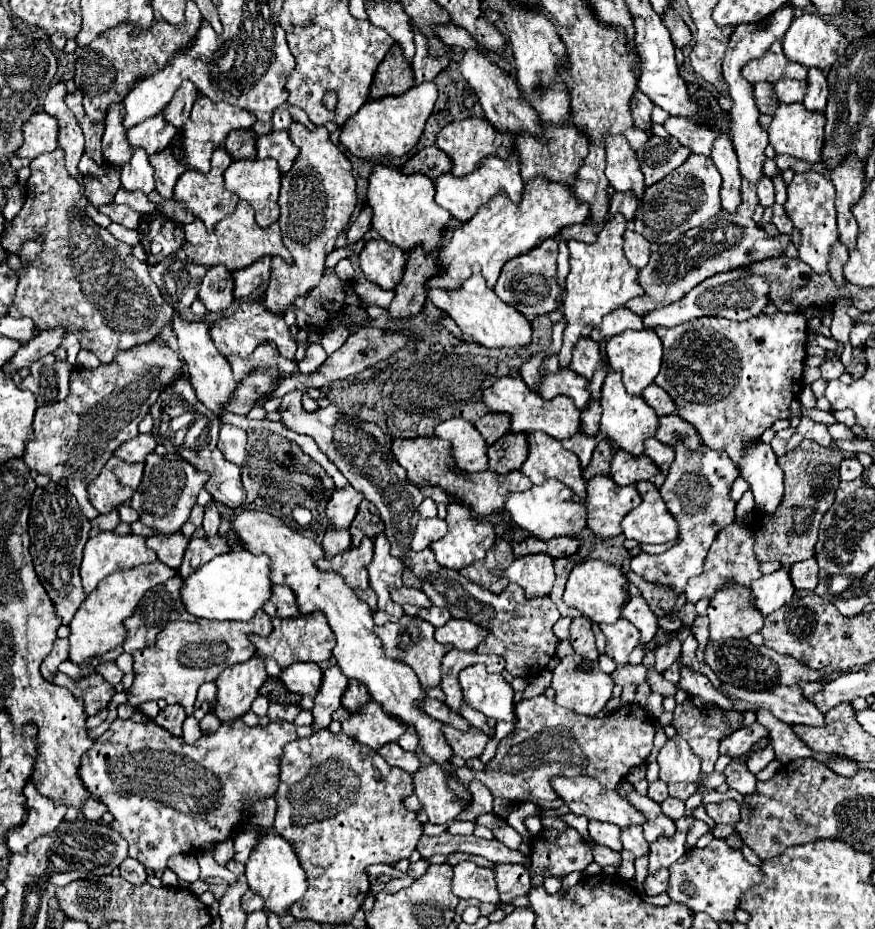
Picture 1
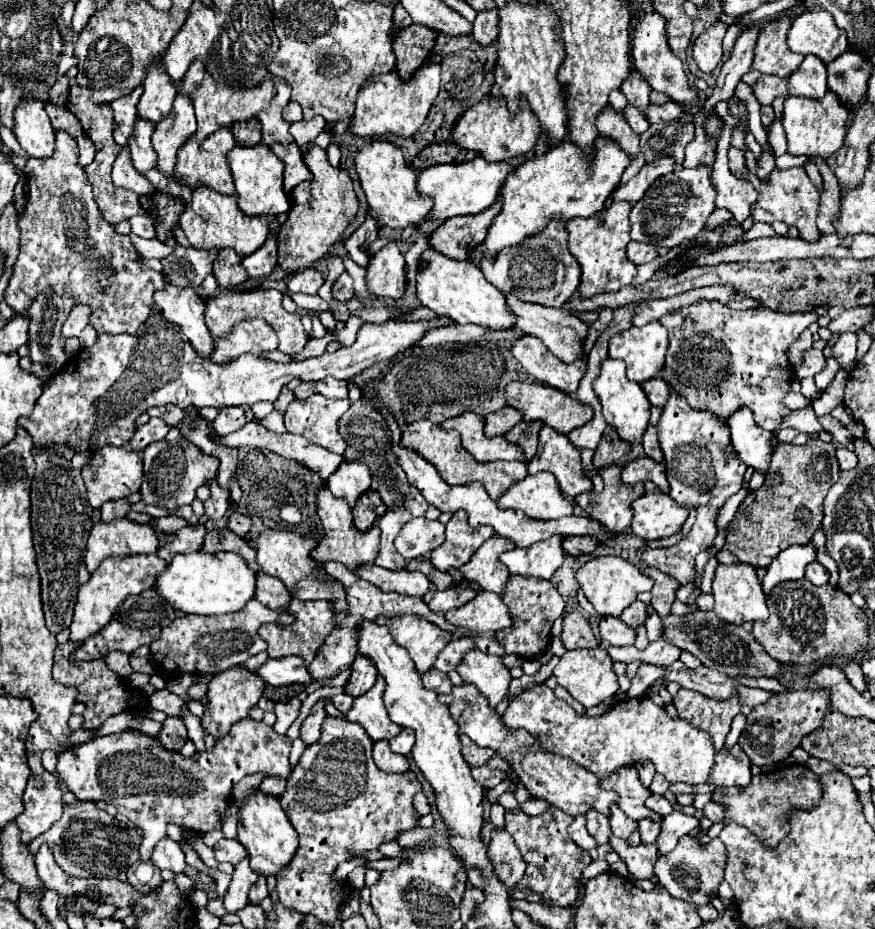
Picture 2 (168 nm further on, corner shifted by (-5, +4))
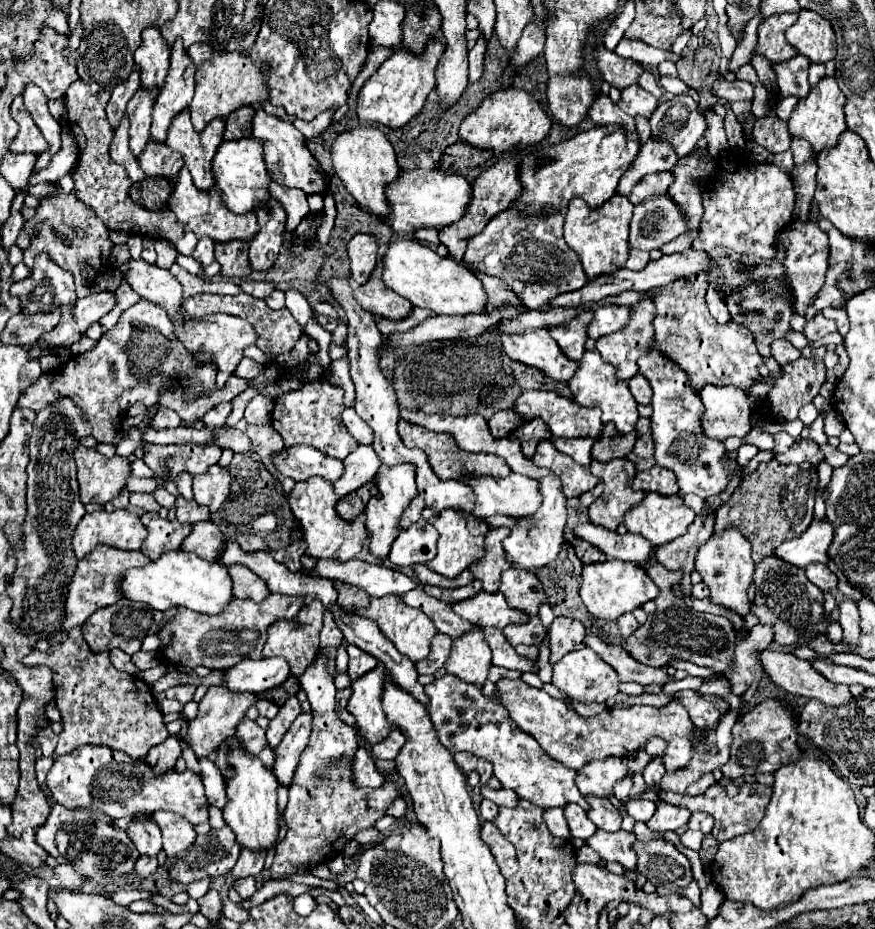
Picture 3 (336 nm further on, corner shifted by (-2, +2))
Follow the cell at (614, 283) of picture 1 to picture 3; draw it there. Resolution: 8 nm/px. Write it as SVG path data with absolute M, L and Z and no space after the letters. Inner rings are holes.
M625 196L609 198L601 208L591 210L581 198L569 202L565 214L565 242L581 258L587 280L597 280L601 274L613 274L623 268L623 260L629 258L629 222L633 204Z

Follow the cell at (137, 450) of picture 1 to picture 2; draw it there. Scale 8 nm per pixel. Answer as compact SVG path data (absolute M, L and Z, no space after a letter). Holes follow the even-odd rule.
M150 418L144 426L140 426L138 430L136 430L136 436L132 436L132 444L130 444L130 448L132 450L144 450L150 442L156 442L156 440L162 440L162 438L166 438L166 434L168 434L168 430L170 430L170 426L162 420L162 418Z

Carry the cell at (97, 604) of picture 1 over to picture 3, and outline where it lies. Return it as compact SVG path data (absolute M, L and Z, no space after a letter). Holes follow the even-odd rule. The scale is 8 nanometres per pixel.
M97 546L89 558L83 558L77 564L73 582L69 584L69 594L67 594L67 602L65 602L65 622L63 628L67 632L71 632L73 628L83 626L85 620L89 620L89 616L99 610L105 608L109 604L115 604L117 600L121 600L121 590L117 590L117 582L121 580L121 574L125 574L125 570L133 568L133 566L145 566L151 560L145 558L145 554L141 552L125 552L125 550L117 550L111 546Z

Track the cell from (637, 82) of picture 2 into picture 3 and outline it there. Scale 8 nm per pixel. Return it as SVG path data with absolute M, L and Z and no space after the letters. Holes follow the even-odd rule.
M599 46L597 48L597 60L599 60L599 70L605 76L605 82L611 86L617 86L619 90L625 90L631 84L639 82L639 76L643 74L643 66L633 62L631 58L623 58L615 52L609 52L607 48Z

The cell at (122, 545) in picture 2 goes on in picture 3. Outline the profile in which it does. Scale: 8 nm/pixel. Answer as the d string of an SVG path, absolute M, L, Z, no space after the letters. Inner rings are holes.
M101 510L83 516L73 536L73 552L81 560L101 544L119 550L139 550L145 538L147 530L139 516L127 510Z

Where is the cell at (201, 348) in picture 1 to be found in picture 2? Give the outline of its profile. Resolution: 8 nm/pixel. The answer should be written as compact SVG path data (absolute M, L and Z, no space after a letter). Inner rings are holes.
M164 284L164 288L154 294L154 302L168 322L182 328L200 356L208 356L208 352L212 352L214 340L204 324L204 302L194 288Z

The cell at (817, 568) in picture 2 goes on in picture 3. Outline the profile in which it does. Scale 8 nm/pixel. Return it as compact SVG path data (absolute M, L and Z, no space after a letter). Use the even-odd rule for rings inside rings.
M809 564L805 568L807 578L821 590L833 590L837 586L837 576L825 564Z

